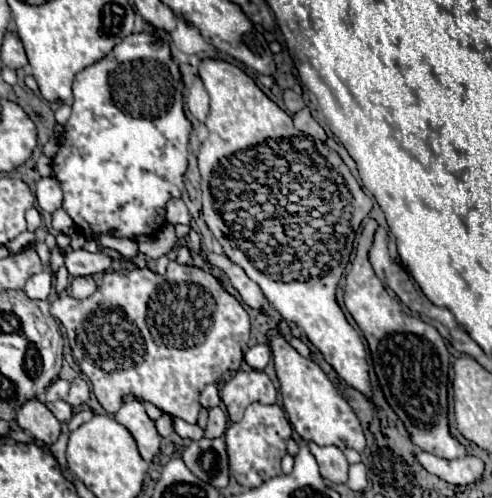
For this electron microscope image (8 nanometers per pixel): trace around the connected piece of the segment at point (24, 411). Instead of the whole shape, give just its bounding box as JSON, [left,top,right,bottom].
[17,398,61,444]

